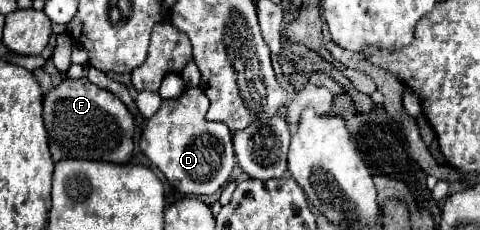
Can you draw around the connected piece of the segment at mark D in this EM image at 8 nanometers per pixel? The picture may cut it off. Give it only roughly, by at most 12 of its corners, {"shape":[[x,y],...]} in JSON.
{"shape":[[187,88],[143,126],[141,152],[181,194],[213,194],[235,164],[229,128]]}

